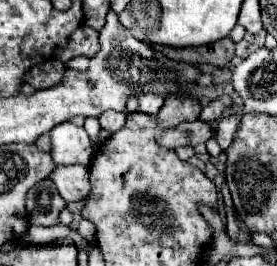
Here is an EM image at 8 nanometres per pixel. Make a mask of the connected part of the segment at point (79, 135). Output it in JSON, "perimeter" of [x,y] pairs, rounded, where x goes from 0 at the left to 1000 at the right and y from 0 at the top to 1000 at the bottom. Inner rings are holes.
{"perimeter":[[[231,459],[231,466],[195,474],[181,489],[181,511],[188,511],[188,586],[195,586],[202,617],[303,617],[303,624],[325,624],[347,556],[339,556],[332,526],[318,519],[303,474],[274,474],[267,459]]]}

